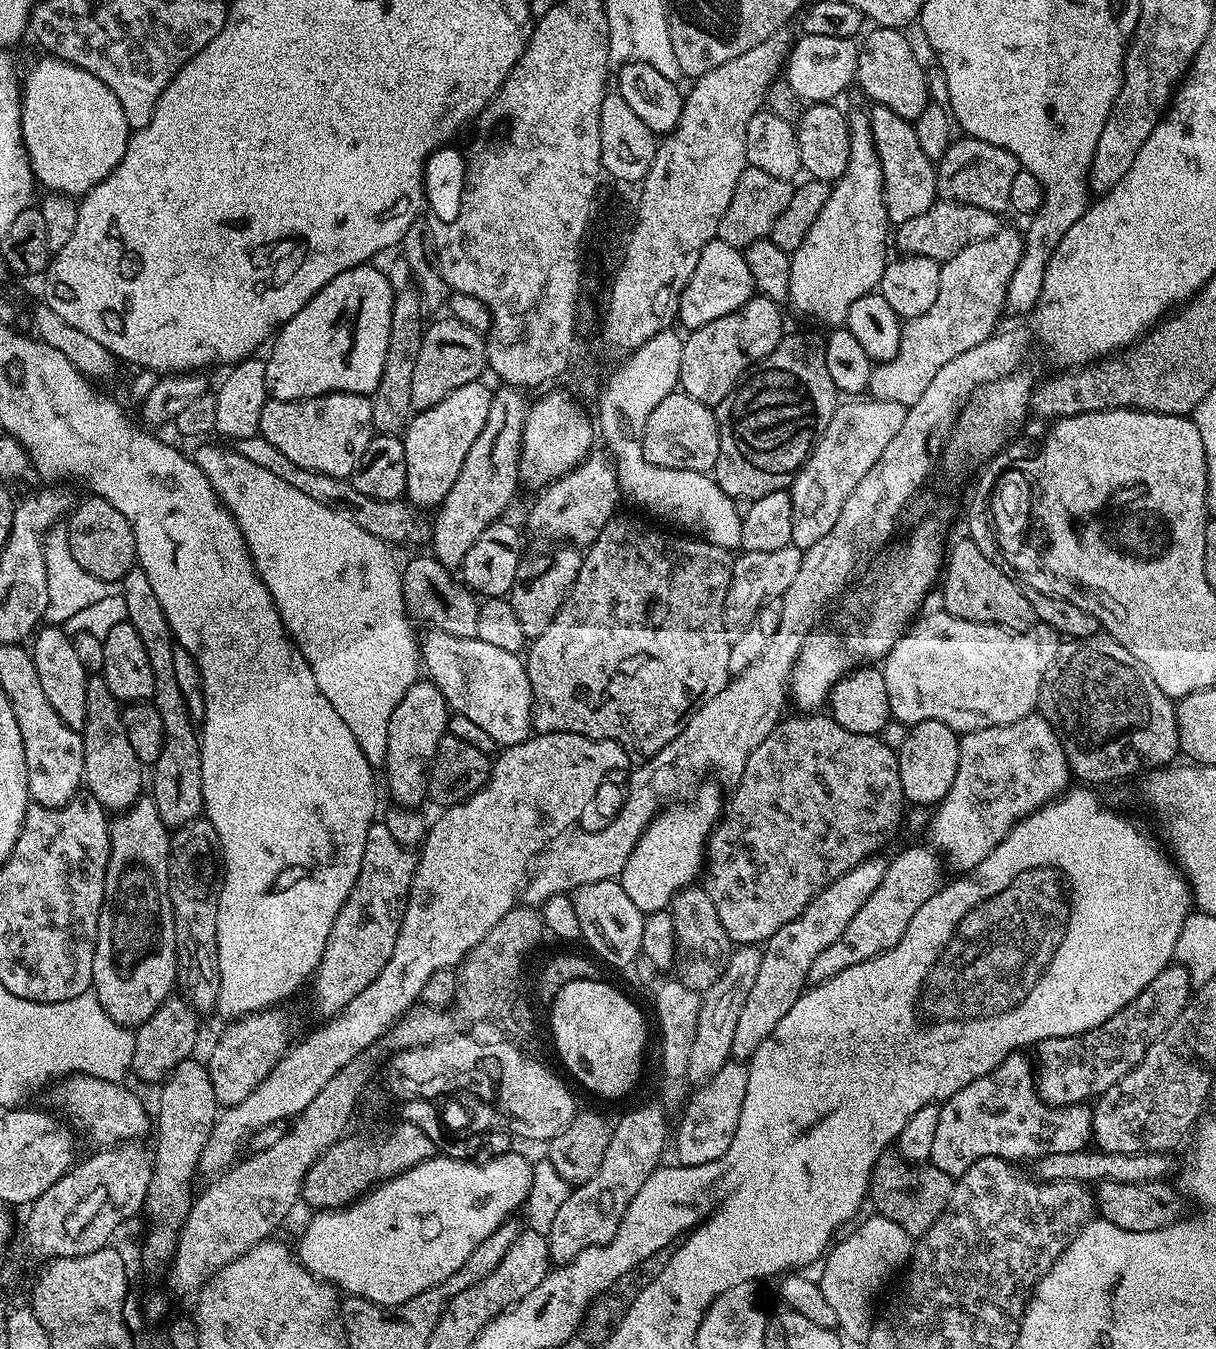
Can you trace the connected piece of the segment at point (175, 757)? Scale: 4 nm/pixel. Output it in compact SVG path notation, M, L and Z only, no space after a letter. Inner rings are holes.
M134 566L123 578L123 598L128 611L127 623L138 630L146 652L150 654L150 666L154 669L154 686L156 694L154 703L158 714L162 714L164 723L164 745L162 754L157 758L154 771L151 773L150 796L156 802L156 809L162 822L170 830L184 827L192 820L201 819L204 812L204 795L202 794L202 754L200 753L201 733L194 725L194 718L188 712L182 689L178 686L178 674L174 674L174 650L178 640L172 633L166 610L150 586L149 576L143 568ZM153 780L153 784L152 784ZM152 788L152 792L151 792Z

